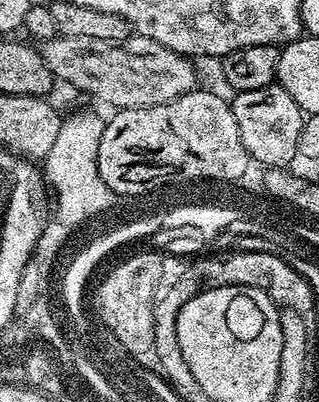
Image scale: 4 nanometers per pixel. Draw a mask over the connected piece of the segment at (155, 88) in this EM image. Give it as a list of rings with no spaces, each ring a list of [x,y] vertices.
[[[134,34],[123,43],[95,41],[91,37],[67,37],[57,35],[44,40],[39,47],[41,56],[47,61],[47,69],[51,69],[54,79],[63,78],[78,87],[85,95],[94,95],[101,103],[110,103],[110,108],[150,107],[163,105],[175,97],[185,95],[198,86],[197,71],[184,55],[175,53],[147,37]]]

